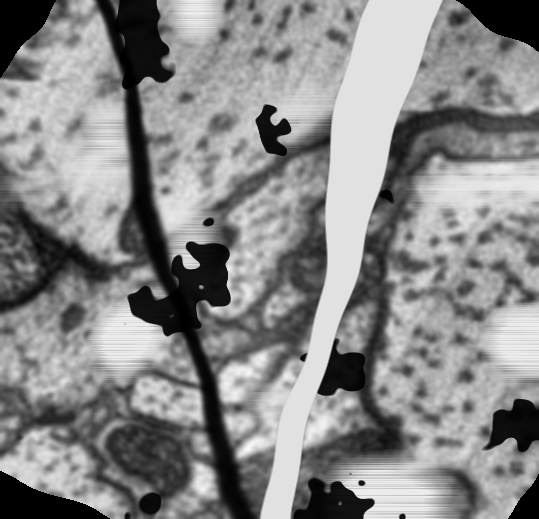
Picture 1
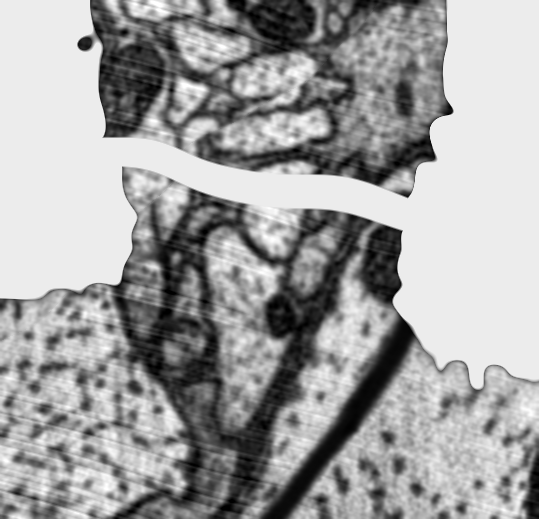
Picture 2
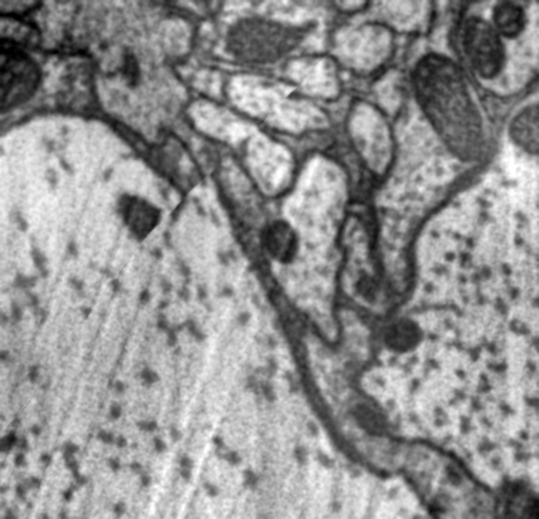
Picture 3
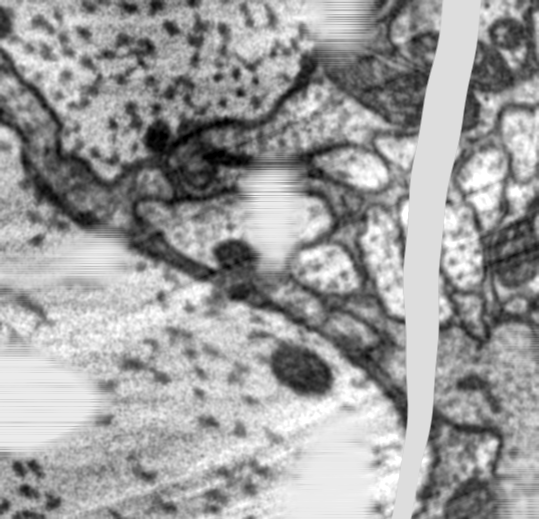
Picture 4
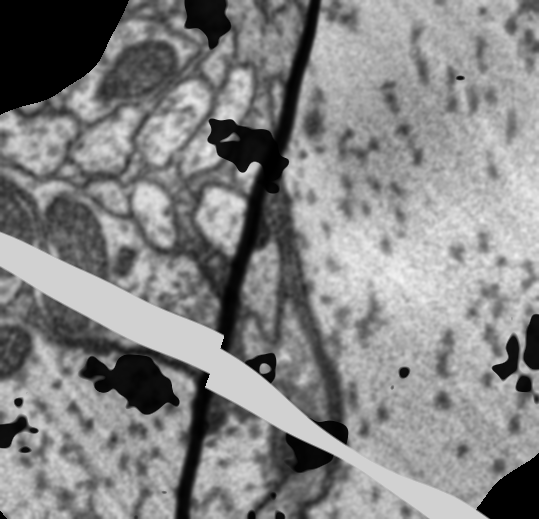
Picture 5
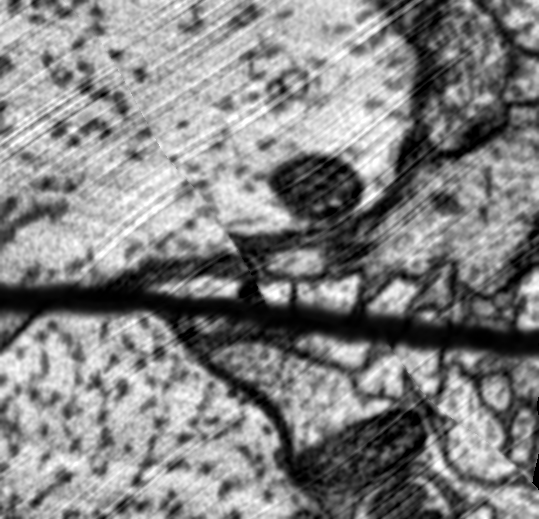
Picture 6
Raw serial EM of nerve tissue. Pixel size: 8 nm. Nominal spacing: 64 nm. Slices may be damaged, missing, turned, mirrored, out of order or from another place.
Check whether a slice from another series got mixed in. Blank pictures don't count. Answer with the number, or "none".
none

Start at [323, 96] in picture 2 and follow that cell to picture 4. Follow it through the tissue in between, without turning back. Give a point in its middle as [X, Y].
[470, 307]

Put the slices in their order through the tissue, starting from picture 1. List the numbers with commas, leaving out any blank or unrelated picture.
1, 6, 2, 4, 3, 5

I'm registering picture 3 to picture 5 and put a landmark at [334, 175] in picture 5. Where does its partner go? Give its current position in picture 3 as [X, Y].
[185, 244]

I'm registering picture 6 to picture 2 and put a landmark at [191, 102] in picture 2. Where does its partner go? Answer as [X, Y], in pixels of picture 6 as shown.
[386, 369]

